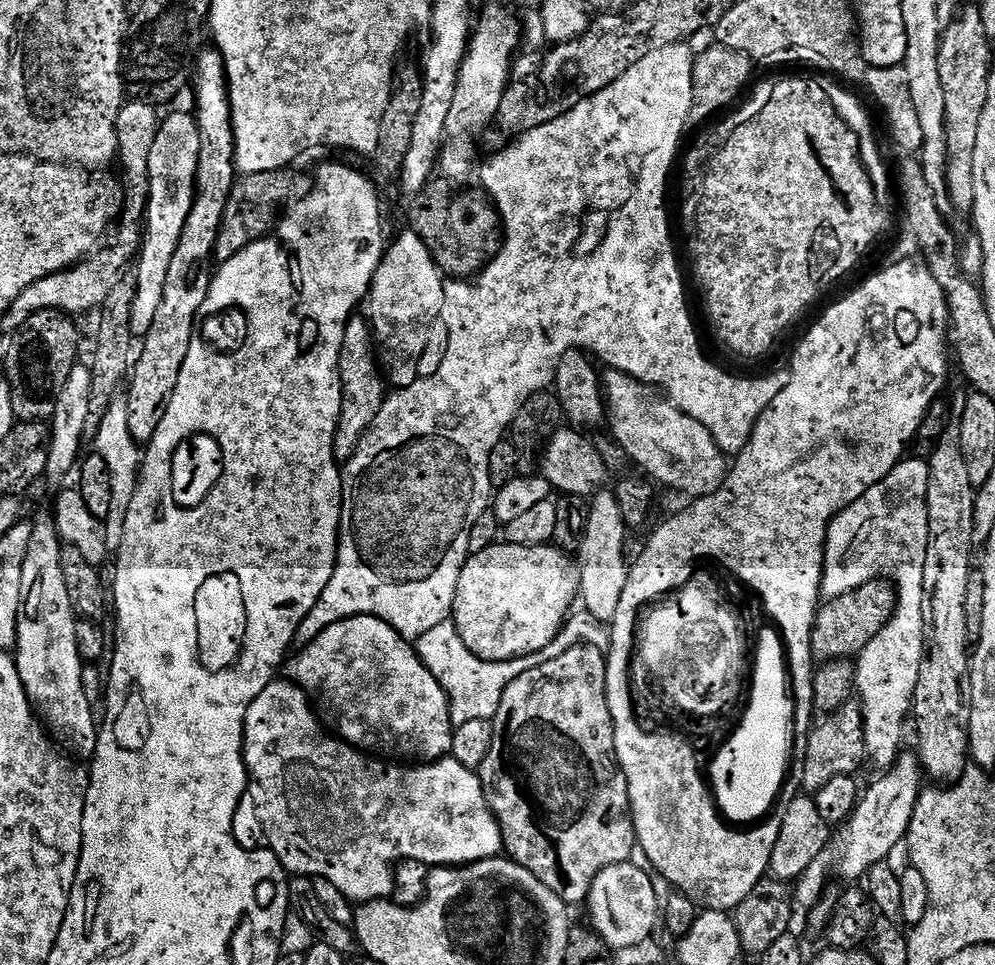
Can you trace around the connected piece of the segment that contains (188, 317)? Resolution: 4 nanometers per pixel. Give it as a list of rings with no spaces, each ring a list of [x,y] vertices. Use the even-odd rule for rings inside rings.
[[[215,50],[204,52],[200,56],[200,61],[196,64],[196,116],[194,112],[194,123],[200,132],[200,149],[198,150],[198,170],[194,177],[194,199],[191,201],[188,209],[188,217],[184,220],[184,228],[180,231],[180,240],[176,244],[174,252],[174,259],[170,262],[170,270],[166,272],[166,282],[162,290],[162,303],[158,305],[158,310],[154,314],[154,322],[150,325],[148,333],[142,337],[142,344],[144,349],[139,349],[138,359],[135,361],[134,367],[130,372],[130,379],[126,384],[126,393],[128,392],[128,428],[126,428],[127,435],[133,436],[136,443],[144,446],[148,441],[154,438],[154,434],[158,430],[158,426],[164,417],[164,411],[168,408],[170,398],[174,394],[174,390],[178,386],[178,374],[182,374],[182,362],[186,362],[186,354],[190,350],[190,342],[194,333],[197,331],[198,325],[196,319],[198,318],[198,310],[202,310],[202,302],[206,302],[206,294],[212,285],[212,278],[214,275],[214,253],[216,250],[216,243],[218,242],[218,230],[222,226],[222,220],[226,214],[226,204],[232,193],[232,187],[235,186],[238,173],[236,171],[236,147],[234,146],[234,126],[232,125],[232,111],[230,110],[230,102],[228,101],[228,79],[226,78],[226,66],[224,60],[220,57],[220,53]]]

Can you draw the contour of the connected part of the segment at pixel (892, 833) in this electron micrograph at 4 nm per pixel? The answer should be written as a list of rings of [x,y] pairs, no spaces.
[[[901,751],[896,763],[887,769],[863,793],[862,799],[846,823],[839,829],[840,837],[835,837],[836,868],[844,882],[856,882],[859,878],[867,877],[871,868],[876,864],[887,861],[890,850],[898,842],[906,839],[908,827],[914,816],[914,806],[922,791],[922,765],[915,751]]]

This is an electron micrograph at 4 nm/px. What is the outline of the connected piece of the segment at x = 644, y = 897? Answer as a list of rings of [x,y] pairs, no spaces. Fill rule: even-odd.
[[[631,862],[606,866],[598,878],[594,878],[592,888],[588,891],[586,909],[592,919],[590,927],[608,943],[609,949],[636,948],[651,938],[656,924],[658,928],[656,888],[652,885],[653,877],[648,877],[644,871],[641,865]]]

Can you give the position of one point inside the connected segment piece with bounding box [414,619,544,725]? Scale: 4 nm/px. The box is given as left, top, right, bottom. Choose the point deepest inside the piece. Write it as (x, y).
(474, 687)

